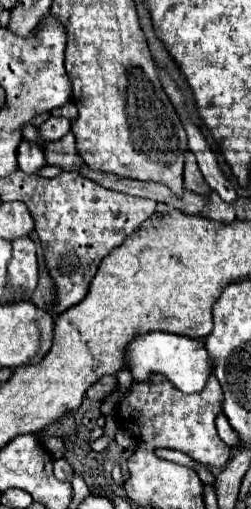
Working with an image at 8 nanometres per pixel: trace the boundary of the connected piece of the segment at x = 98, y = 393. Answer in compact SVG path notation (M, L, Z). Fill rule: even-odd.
M110 375L110 377L102 377L102 379L98 379L98 381L86 391L86 397L88 397L88 399L102 401L106 395L112 393L114 385L116 385L116 377L114 377L114 375Z

